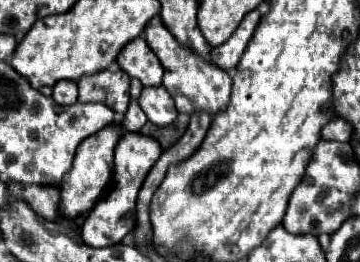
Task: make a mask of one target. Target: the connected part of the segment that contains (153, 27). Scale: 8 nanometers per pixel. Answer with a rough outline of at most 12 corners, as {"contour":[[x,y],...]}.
{"contour":[[154,16],[144,38],[176,110],[216,114],[232,80]]}

